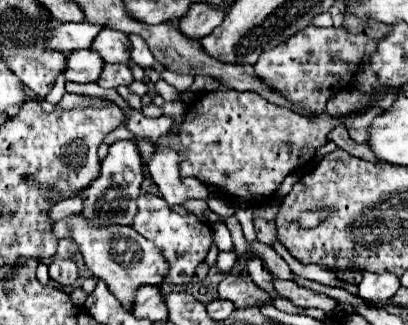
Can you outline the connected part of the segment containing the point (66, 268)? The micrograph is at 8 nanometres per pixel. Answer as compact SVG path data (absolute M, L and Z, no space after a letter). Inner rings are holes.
M55 258L49 264L49 276L61 286L73 286L79 280L79 270L73 260L59 260Z

